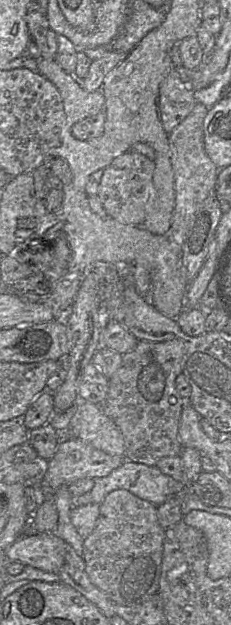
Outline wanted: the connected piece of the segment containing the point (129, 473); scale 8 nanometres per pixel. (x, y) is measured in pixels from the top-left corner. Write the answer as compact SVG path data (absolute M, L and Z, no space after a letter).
M124 461L122 465L113 470L109 475L94 480L94 486L89 491L92 498L91 502L100 505L105 497L115 490L127 490L133 495L151 502L159 507L164 504L171 496L181 493L187 486L174 480L168 475L163 474L157 466L148 466L141 463Z

